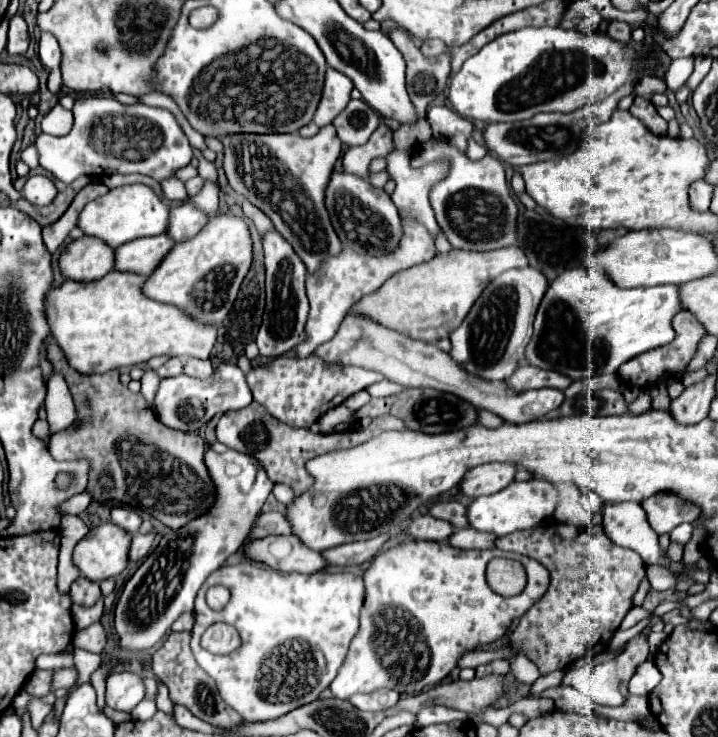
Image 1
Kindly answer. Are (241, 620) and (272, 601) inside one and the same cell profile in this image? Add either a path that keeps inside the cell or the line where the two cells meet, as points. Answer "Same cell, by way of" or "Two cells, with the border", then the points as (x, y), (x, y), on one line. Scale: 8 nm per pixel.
Same cell, by way of (252, 623)

